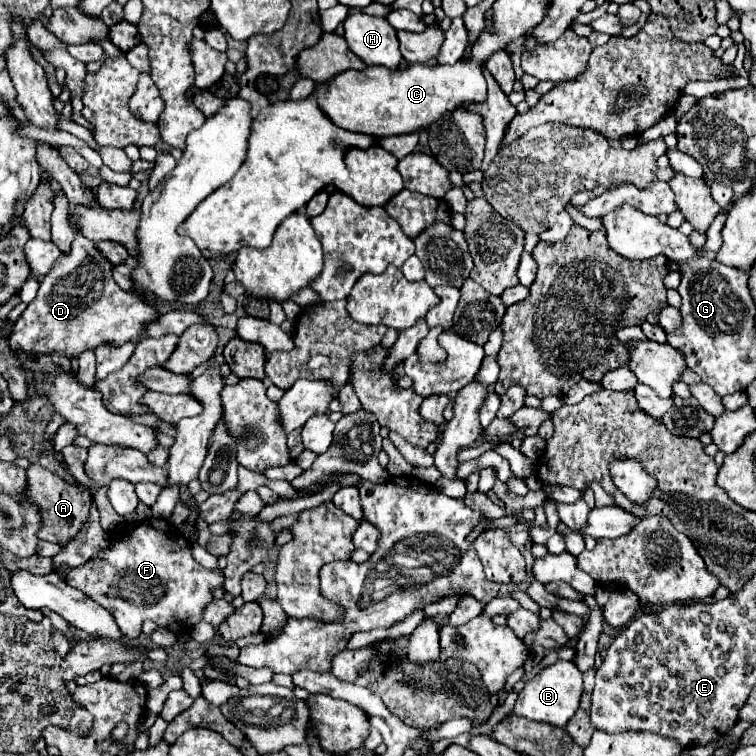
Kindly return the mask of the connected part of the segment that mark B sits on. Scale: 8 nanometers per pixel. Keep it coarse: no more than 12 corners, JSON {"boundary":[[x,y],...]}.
{"boundary":[[559,660],[519,692],[513,712],[565,728],[581,672]]}

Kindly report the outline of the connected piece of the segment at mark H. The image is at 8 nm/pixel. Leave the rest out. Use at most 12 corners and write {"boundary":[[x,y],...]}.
{"boundary":[[385,18],[343,22],[349,50],[367,66],[397,70],[397,32]]}

